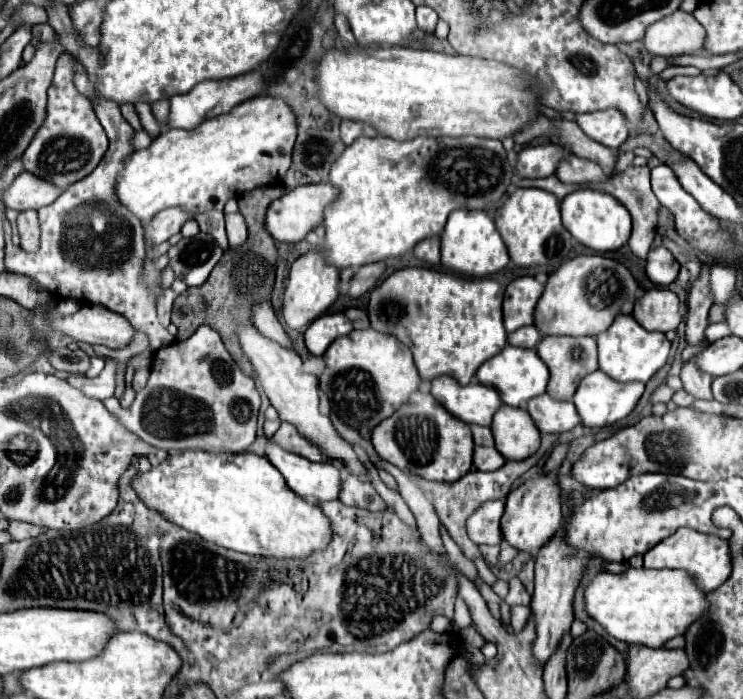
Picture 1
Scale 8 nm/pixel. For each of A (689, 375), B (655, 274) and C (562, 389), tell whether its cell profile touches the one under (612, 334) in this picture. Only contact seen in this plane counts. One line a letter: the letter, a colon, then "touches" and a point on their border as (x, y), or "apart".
A: apart
B: apart
C: touches (597, 352)

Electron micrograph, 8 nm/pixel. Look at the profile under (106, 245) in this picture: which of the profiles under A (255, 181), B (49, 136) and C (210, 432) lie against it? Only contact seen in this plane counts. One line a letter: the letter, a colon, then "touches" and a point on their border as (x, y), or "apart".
A: touches (118, 198)
B: touches (102, 156)
C: touches (163, 346)

